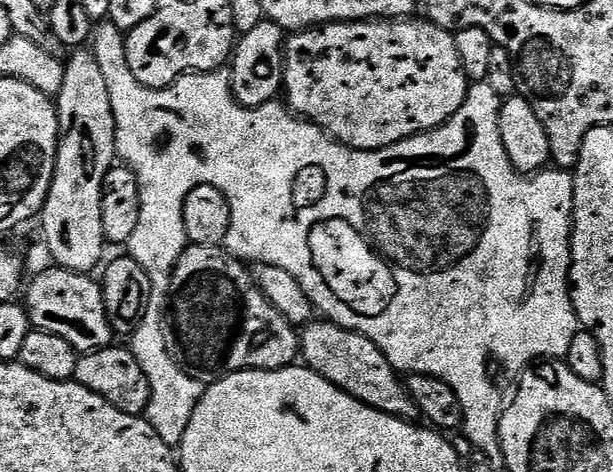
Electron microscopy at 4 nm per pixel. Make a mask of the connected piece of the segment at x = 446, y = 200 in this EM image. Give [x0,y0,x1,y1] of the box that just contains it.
[93,19,581,454]

